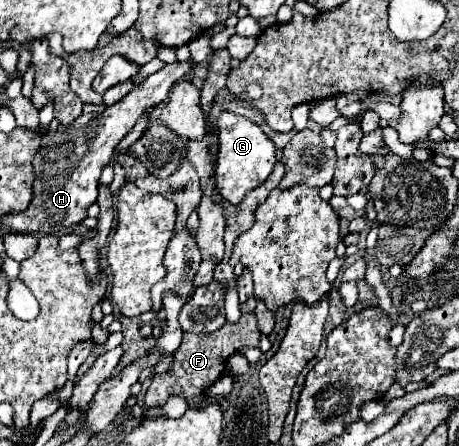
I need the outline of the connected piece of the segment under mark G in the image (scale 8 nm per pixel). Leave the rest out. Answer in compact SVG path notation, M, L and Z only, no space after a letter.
M227 111L221 113L221 117L217 119L217 129L219 129L219 155L217 155L217 167L215 167L217 191L229 203L239 205L249 191L259 187L271 175L277 163L277 153L275 153L277 147L261 131L259 125L235 113L227 113Z

